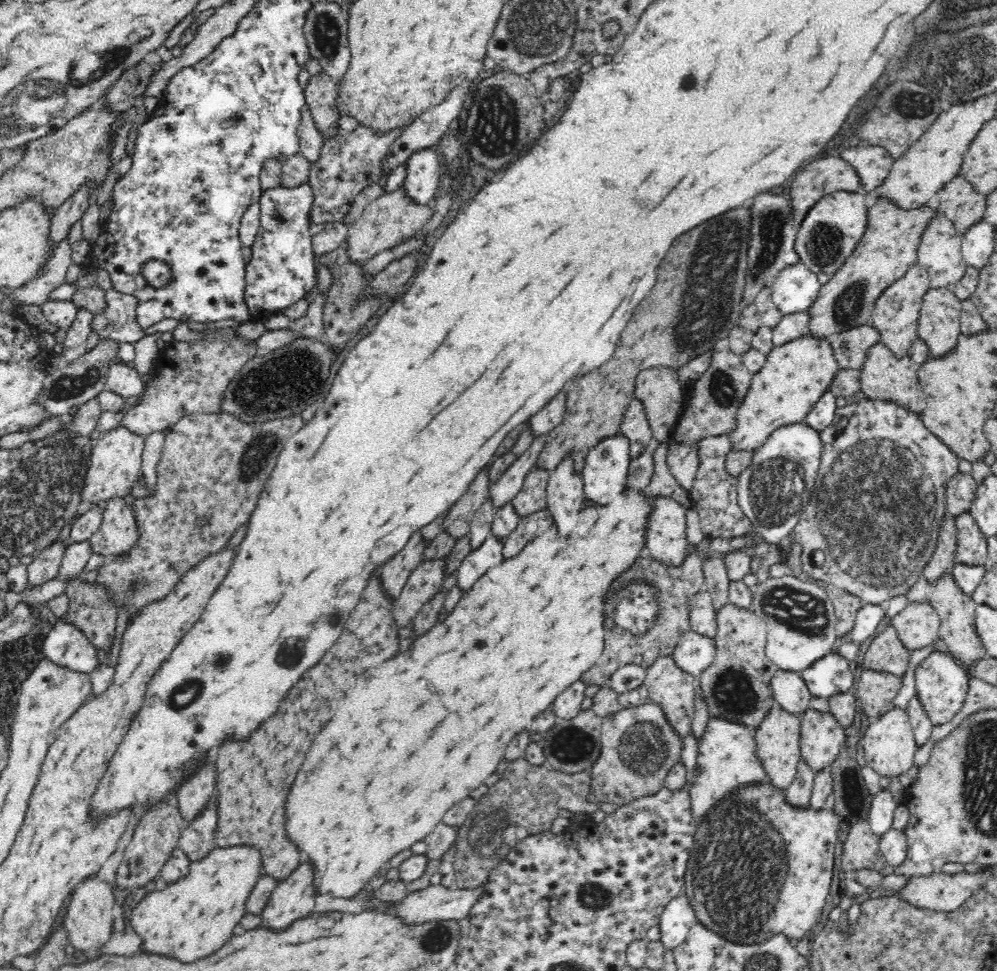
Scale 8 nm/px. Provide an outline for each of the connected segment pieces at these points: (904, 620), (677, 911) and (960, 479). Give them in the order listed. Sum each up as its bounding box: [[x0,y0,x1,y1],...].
[[890,602,941,651],[660,896,698,949],[945,472,978,517]]

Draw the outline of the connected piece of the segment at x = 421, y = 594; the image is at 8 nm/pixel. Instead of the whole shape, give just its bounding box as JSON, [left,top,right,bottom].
[393,557,446,628]

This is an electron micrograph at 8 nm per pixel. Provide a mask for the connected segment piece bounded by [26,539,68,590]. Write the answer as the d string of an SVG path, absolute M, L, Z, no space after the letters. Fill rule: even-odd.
M56 539L50 546L34 556L34 560L27 568L28 588L36 588L55 578L59 574L59 569L66 553L68 544Z

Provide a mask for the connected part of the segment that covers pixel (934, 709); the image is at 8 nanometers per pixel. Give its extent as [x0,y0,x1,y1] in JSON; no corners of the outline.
[915,651,969,726]

